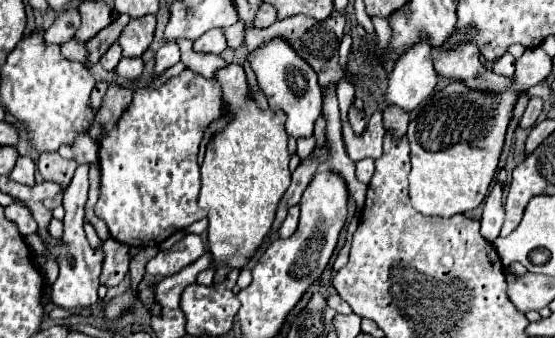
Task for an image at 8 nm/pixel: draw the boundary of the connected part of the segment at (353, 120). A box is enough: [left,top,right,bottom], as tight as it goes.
[348,108,366,134]

